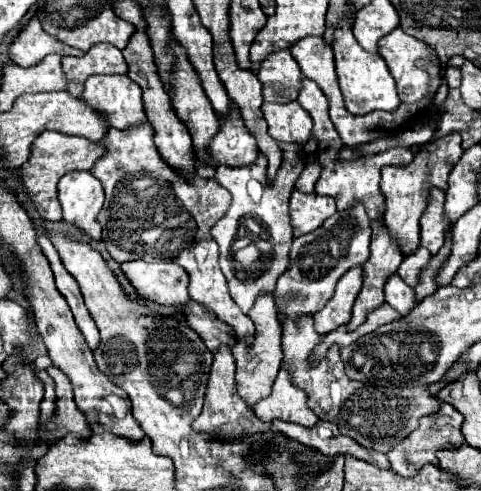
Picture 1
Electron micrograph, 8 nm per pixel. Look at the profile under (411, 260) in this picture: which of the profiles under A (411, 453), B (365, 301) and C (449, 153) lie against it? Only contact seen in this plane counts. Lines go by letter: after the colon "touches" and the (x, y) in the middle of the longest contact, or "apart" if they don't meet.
A: apart
B: touches (400, 263)
C: touches (411, 252)

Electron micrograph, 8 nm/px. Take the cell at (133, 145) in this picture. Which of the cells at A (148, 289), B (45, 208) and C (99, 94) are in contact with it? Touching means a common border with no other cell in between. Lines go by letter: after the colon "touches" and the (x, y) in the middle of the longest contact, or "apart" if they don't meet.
A: touches (172, 262)
B: touches (100, 157)
C: touches (127, 128)

